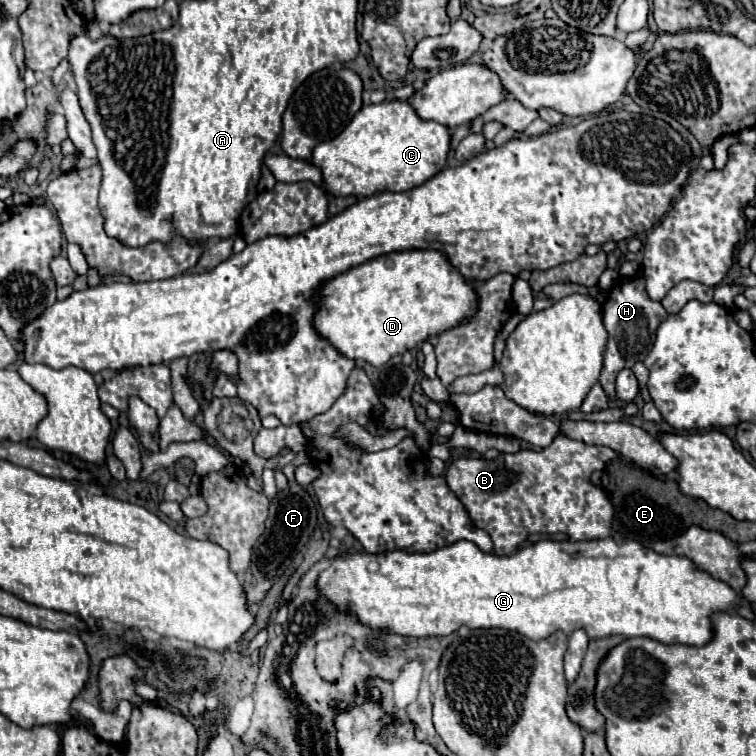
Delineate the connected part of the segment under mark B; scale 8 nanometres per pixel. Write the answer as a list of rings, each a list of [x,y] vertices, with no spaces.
[[[556,436],[556,440],[548,448],[542,448],[538,452],[524,448],[514,454],[500,454],[496,460],[458,458],[448,466],[446,482],[466,506],[474,526],[490,534],[494,542],[494,554],[508,556],[518,550],[518,546],[528,538],[528,534],[534,532],[564,532],[570,540],[594,540],[610,536],[614,508],[604,490],[592,484],[592,474],[598,470],[606,470],[612,458],[616,458],[616,452],[610,448],[588,446],[568,436]]]

